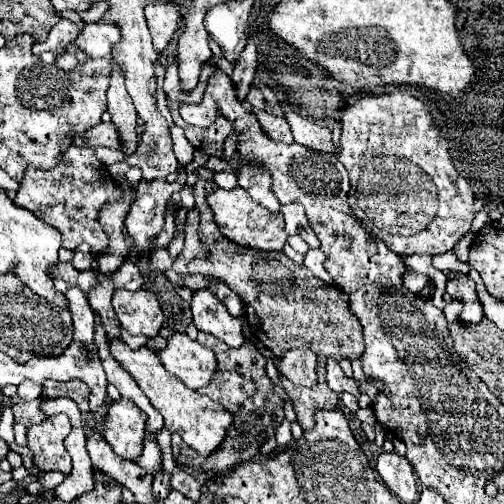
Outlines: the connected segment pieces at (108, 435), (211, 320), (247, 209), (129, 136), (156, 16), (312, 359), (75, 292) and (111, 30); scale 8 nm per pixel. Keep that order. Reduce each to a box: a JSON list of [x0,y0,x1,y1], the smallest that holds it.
[[104,399,146,461],[192,289,244,347],[208,187,288,251],[108,59,138,155],[146,3,180,53],[262,349,316,387],[66,287,94,347],[76,23,120,57]]

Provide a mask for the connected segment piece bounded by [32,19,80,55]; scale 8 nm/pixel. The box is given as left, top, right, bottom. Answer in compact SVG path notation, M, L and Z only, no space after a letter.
M62 19L50 33L48 33L48 39L44 43L34 44L32 52L36 55L40 55L43 52L52 51L52 53L62 53L64 47L76 39L78 35L78 27L66 19Z

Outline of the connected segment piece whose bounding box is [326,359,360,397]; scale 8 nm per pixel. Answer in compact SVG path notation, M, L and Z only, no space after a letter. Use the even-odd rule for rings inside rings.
M326 359L326 383L336 393L344 393L346 391L346 393L352 393L354 397L360 395L358 385L350 377L344 375L342 367L334 359Z

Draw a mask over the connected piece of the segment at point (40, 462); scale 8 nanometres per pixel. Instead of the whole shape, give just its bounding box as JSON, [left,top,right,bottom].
[28,415,70,471]

